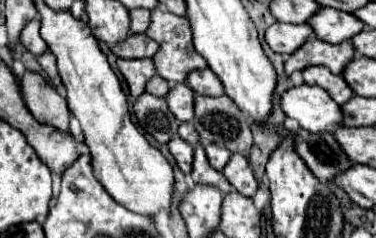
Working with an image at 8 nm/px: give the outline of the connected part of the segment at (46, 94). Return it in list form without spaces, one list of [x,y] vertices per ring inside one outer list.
[[[26,69],[20,79],[20,91],[24,95],[26,107],[36,121],[44,125],[54,125],[60,131],[68,131],[68,103],[42,75]]]

